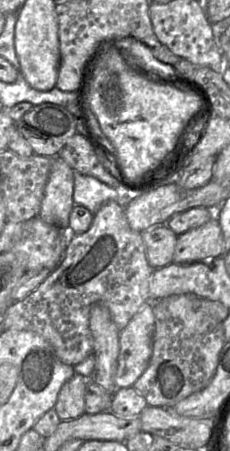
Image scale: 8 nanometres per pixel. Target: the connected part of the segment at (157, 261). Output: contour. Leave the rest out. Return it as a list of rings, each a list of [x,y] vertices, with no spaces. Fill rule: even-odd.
[[[167,224],[156,225],[141,232],[147,260],[154,269],[173,262],[178,235]]]

